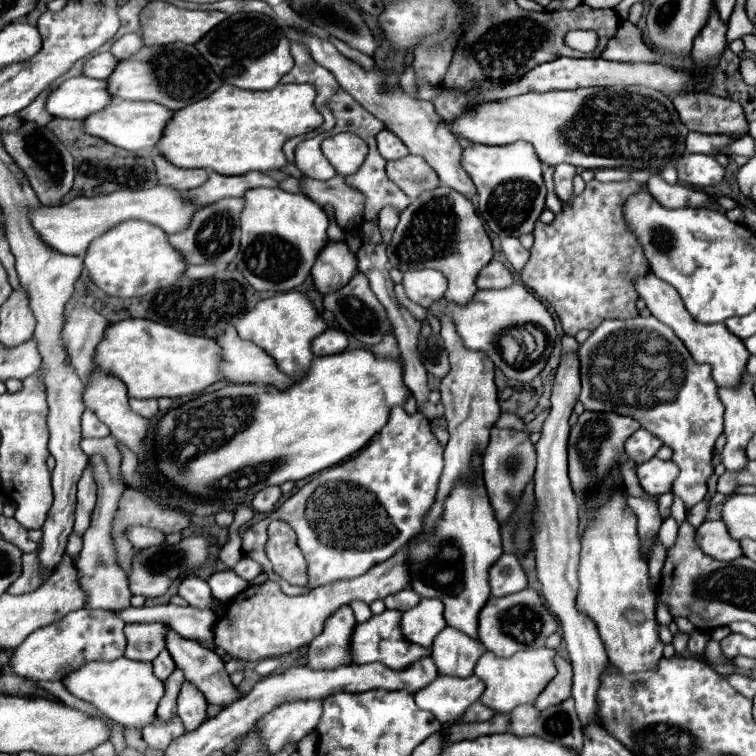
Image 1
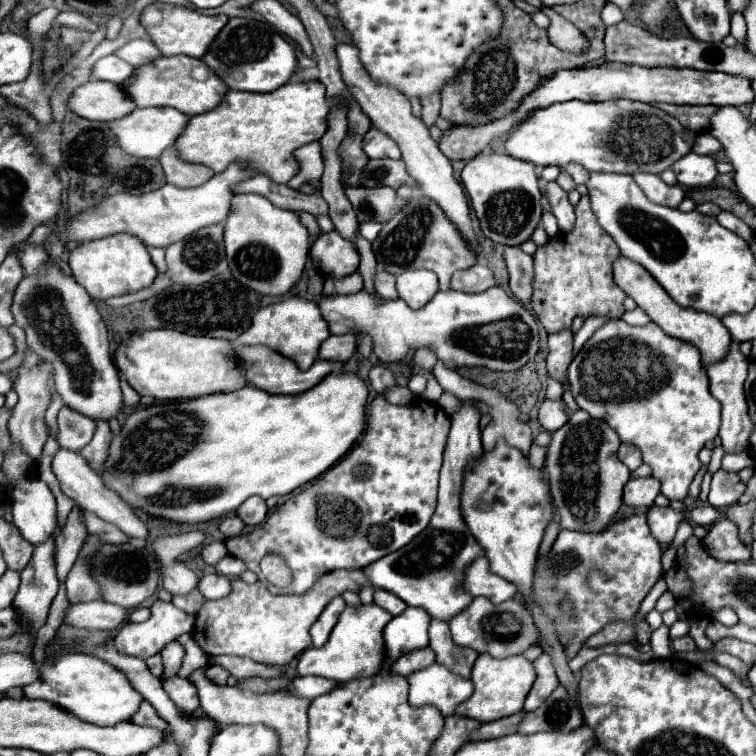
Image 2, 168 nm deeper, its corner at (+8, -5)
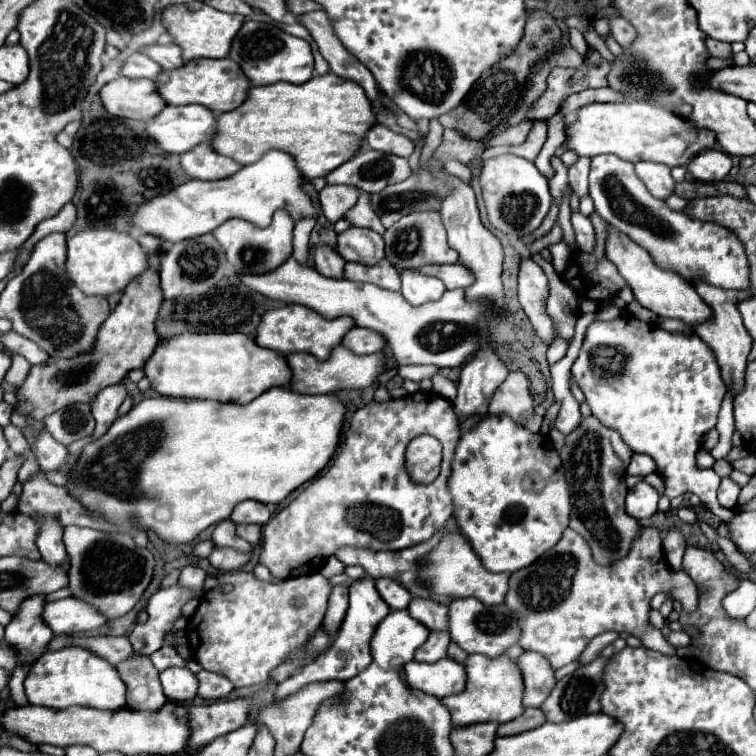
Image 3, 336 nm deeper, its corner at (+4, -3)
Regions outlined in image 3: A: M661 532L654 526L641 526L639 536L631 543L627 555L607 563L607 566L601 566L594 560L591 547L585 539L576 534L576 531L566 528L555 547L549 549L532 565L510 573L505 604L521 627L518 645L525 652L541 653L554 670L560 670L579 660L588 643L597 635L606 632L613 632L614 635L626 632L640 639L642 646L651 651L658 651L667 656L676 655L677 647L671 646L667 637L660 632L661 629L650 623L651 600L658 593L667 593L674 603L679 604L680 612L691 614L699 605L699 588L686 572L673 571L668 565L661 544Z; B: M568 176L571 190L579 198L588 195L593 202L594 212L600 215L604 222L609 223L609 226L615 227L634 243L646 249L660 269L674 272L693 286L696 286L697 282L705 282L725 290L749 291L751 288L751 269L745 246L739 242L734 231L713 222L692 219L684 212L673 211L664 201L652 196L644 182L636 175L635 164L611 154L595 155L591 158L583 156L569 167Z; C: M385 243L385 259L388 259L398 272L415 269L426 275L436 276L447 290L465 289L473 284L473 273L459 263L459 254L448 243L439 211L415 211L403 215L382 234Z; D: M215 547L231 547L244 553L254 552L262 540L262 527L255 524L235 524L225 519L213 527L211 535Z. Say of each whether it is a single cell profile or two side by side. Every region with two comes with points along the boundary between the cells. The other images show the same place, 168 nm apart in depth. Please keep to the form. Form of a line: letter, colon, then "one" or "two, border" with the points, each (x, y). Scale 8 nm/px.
A: one
B: two, border (591, 158), (588, 171), (588, 194)
C: two, border (458, 262), (426, 264), (417, 270)
D: two, border (235, 524), (235, 532), (254, 546)

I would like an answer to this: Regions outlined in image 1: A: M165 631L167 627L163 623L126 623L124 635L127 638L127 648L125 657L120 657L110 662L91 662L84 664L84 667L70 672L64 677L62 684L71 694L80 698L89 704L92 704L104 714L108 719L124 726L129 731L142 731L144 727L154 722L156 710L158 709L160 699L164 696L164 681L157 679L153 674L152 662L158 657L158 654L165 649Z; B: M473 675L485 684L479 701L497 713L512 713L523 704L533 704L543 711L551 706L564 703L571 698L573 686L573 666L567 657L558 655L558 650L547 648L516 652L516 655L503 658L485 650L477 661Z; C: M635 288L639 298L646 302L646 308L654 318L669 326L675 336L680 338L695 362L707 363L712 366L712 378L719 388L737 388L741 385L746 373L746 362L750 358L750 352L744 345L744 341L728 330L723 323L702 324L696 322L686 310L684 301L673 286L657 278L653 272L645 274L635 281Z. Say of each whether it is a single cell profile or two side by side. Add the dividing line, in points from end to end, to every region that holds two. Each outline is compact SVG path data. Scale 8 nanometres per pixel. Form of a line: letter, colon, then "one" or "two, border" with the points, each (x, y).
A: two, border (124, 657), (137, 661), (151, 662)
B: two, border (557, 655), (554, 657), (556, 672), (535, 698), (534, 704)
C: one

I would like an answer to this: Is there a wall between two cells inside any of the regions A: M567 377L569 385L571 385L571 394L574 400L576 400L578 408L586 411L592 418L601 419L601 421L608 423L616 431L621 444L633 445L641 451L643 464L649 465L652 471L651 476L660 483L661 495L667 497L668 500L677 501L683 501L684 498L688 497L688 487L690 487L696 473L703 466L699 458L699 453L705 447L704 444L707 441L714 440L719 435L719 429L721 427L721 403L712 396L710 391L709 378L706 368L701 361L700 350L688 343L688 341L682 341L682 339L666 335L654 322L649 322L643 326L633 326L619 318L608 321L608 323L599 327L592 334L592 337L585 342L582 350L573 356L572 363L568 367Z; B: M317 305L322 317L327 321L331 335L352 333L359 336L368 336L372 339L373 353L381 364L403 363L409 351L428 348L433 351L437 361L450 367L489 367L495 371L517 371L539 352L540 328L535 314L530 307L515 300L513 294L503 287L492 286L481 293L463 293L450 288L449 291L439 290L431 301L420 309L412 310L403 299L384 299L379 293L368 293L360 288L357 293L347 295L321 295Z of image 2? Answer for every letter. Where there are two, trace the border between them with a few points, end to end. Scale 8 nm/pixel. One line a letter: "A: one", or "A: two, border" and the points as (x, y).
A: one
B: one

